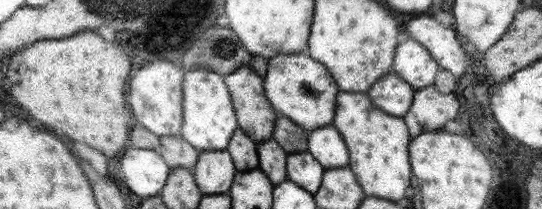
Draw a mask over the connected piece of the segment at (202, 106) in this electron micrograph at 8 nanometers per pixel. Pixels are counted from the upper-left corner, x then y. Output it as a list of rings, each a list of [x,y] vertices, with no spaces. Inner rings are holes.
[[[194,68],[191,72],[186,72],[183,94],[184,123],[181,135],[185,140],[200,151],[228,150],[230,140],[240,126],[226,76],[215,74],[207,68]]]

